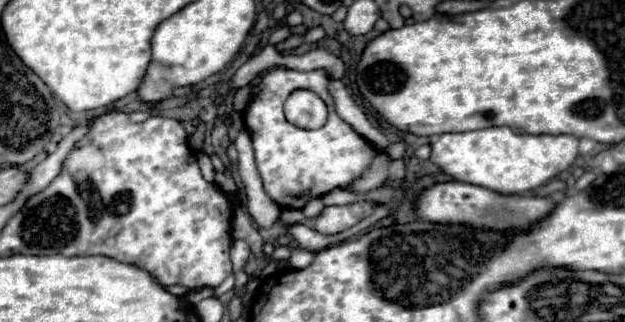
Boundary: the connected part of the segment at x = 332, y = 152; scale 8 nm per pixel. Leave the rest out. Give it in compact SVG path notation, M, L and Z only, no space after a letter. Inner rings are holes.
M276 67L268 71L258 85L252 87L250 101L244 111L244 127L252 139L256 169L262 177L264 191L280 209L302 209L310 199L322 197L334 189L344 189L362 177L374 155L378 153L372 143L368 143L360 133L356 133L344 119L338 117L334 109L332 95L328 91L330 77L326 69L296 71L286 67ZM296 89L314 91L328 107L328 121L316 131L298 129L284 117L284 101Z

